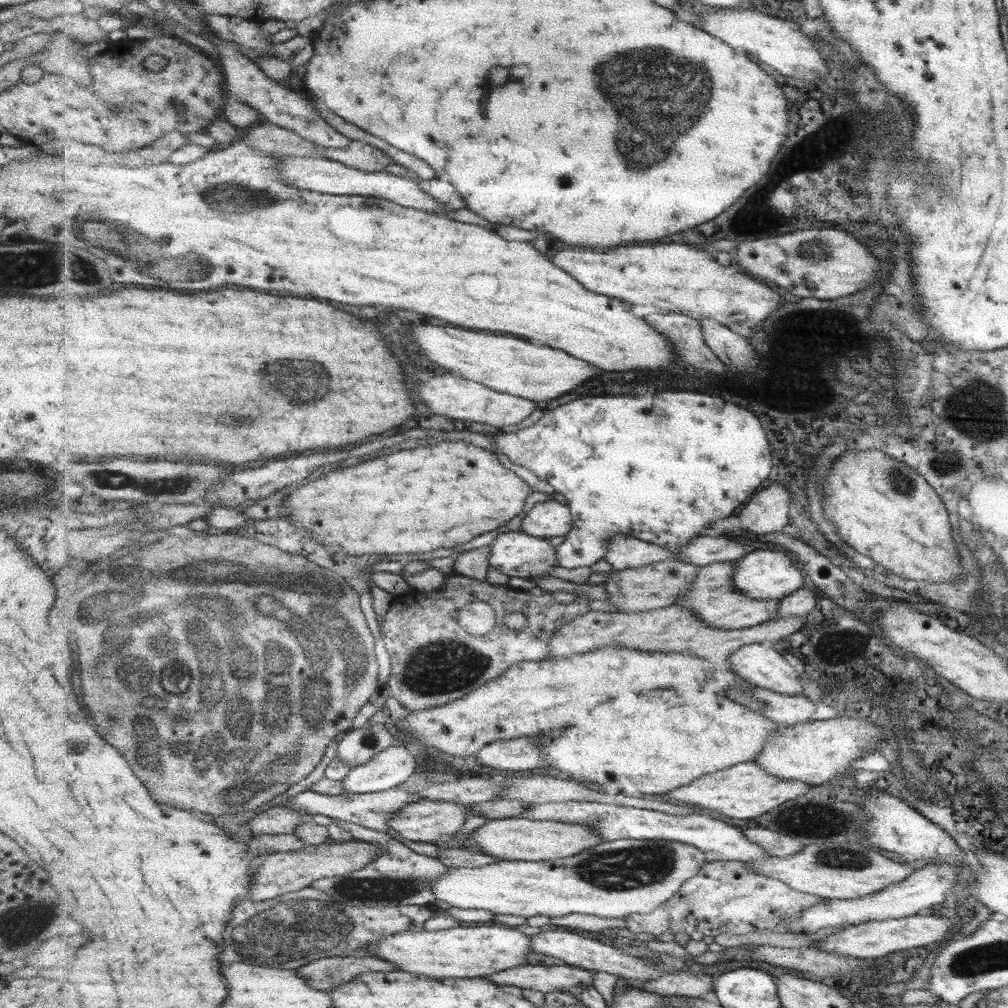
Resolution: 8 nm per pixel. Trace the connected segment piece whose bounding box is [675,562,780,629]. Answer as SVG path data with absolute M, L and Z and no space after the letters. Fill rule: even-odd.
M714 562L700 567L698 577L690 586L690 592L680 596L675 605L692 610L699 618L711 623L711 626L722 629L746 629L773 621L780 609L780 600L758 599L744 595L734 585L736 564L732 562Z

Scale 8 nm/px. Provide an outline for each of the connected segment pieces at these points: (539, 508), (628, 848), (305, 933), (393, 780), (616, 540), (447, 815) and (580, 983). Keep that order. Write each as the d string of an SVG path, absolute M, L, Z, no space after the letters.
M554 499L537 503L529 510L522 524L523 532L547 539L550 536L567 536L574 528L574 515L570 506Z
M634 838L619 841L603 841L597 846L584 850L581 854L527 862L525 860L503 861L488 864L481 868L453 868L442 874L434 882L433 890L438 900L452 907L464 909L485 909L495 914L514 914L525 919L542 914L543 916L565 916L571 912L593 914L601 918L622 918L629 914L649 914L665 902L670 901L688 880L702 872L707 862L706 854L691 843L668 841L667 839L639 840Z
M313 886L270 901L239 899L223 934L226 941L220 960L225 964L247 963L274 969L299 969L325 957L351 956L364 946L397 933L421 932L425 922L433 916L436 912L430 905L347 907Z
M396 745L383 752L379 752L370 762L352 768L347 779L341 782L346 788L346 792L353 794L380 793L389 789L394 789L407 783L407 780L413 778L413 774L419 770L413 754L406 746Z
M616 534L609 543L606 559L614 566L615 570L626 568L639 568L664 560L679 558L674 552L663 549L654 543L646 542L634 536Z
M420 800L404 806L391 821L389 821L389 833L399 834L399 836L413 842L428 842L437 844L439 841L446 841L457 835L467 822L469 814L468 806L457 804L456 802Z
M528 962L523 966L497 972L487 978L500 985L530 988L545 994L560 991L577 998L580 995L584 996L588 991L591 992L593 988L590 970L567 964L534 965Z

